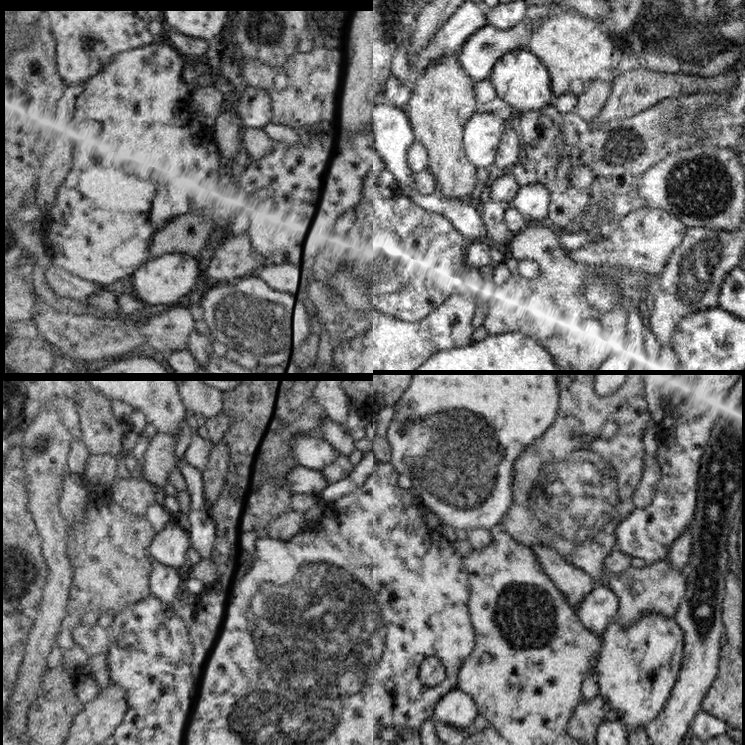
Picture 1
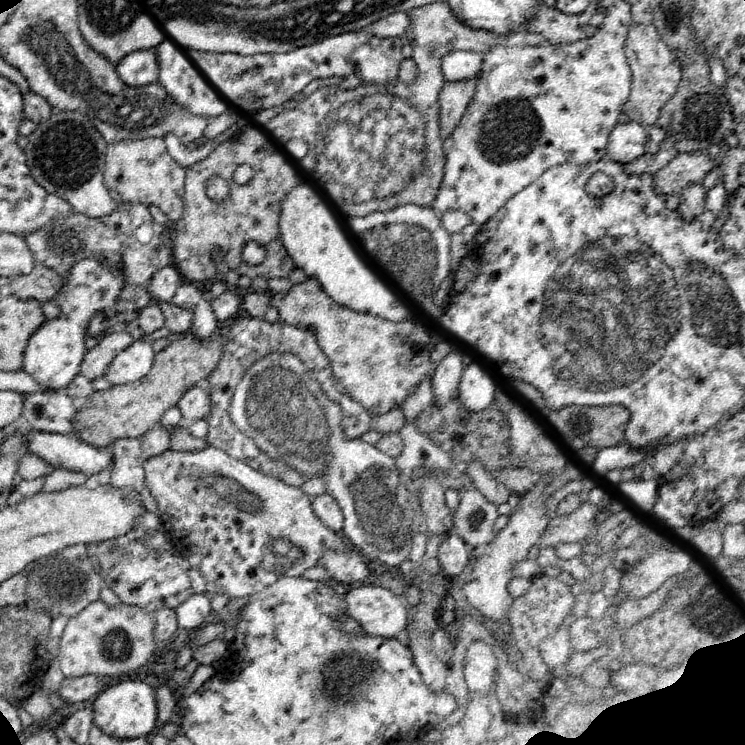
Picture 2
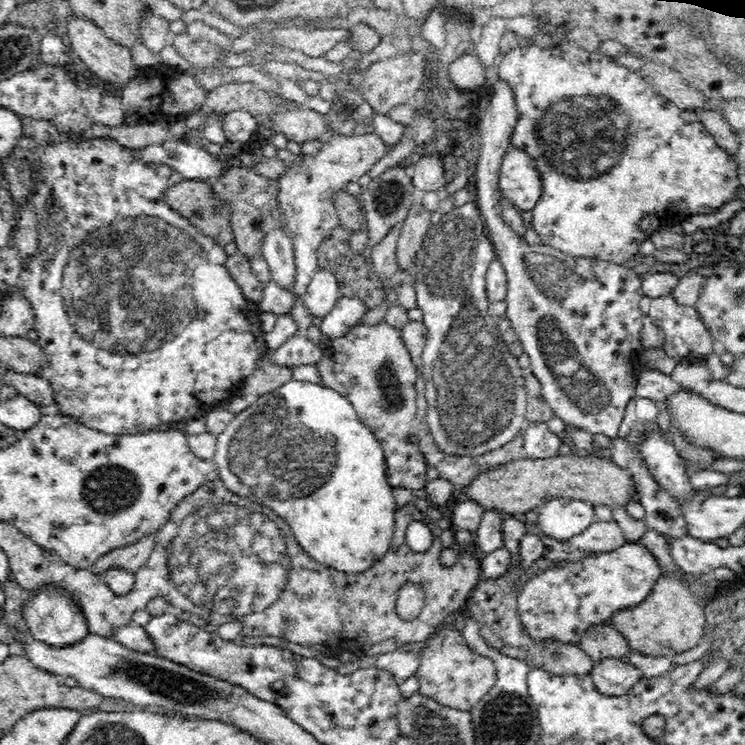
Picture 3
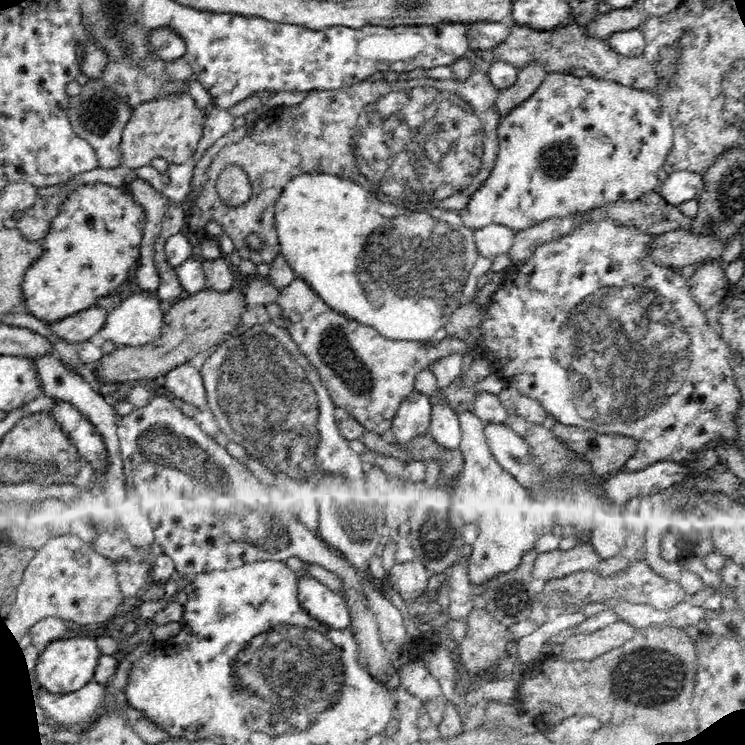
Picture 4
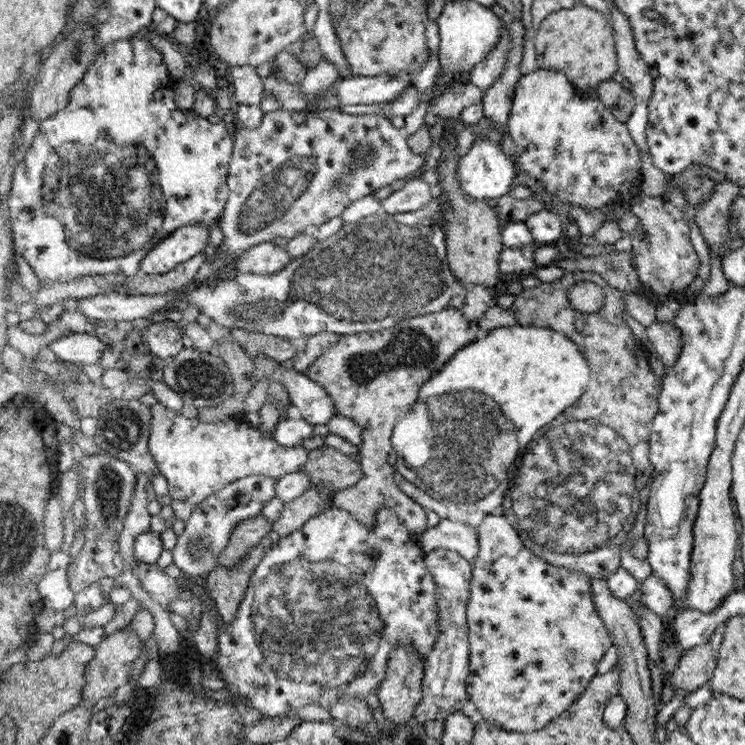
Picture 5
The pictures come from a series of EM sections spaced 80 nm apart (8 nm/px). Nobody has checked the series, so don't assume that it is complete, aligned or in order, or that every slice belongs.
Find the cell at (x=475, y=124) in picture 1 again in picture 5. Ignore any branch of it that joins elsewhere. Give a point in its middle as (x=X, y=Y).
(x=487, y=171)

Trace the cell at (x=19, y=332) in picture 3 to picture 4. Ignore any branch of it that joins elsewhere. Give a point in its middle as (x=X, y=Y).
(x=708, y=283)

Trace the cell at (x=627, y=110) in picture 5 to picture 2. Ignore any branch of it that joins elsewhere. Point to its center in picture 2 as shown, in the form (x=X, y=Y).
(x=42, y=283)

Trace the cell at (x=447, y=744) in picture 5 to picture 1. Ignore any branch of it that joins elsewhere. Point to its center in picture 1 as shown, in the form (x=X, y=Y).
(x=456, y=709)

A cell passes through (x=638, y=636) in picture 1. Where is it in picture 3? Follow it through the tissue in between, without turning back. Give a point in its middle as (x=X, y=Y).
(x=52, y=619)

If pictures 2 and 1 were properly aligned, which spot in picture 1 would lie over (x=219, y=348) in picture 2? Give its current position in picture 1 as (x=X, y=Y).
(x=447, y=230)

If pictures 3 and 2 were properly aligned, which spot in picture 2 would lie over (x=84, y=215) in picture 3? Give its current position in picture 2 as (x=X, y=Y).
(x=691, y=341)

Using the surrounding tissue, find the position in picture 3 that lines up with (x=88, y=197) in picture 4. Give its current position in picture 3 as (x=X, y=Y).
(x=551, y=648)

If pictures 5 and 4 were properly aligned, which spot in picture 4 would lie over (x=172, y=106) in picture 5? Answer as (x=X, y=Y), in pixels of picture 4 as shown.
(x=181, y=640)

